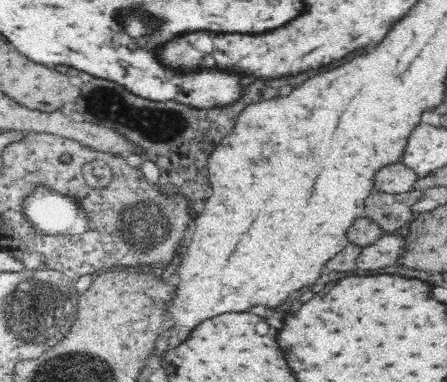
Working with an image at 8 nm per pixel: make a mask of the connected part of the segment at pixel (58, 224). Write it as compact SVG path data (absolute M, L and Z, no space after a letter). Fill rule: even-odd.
M38 183L32 192L22 199L20 208L25 221L45 236L73 237L92 234L92 217L76 193L59 193L45 183Z

